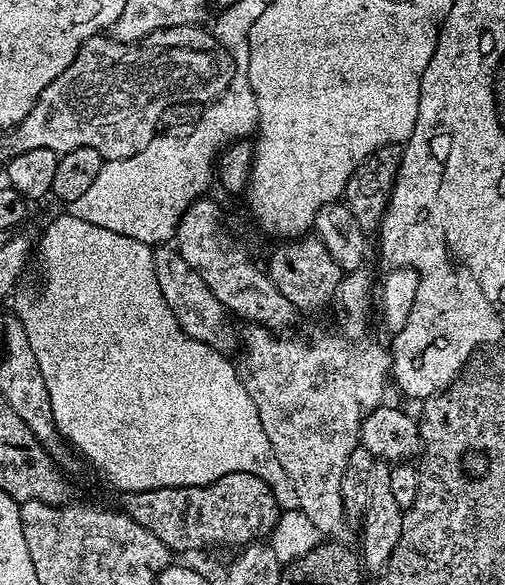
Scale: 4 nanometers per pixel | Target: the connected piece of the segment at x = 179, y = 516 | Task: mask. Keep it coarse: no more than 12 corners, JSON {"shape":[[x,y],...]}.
{"shape":[[251,472],[124,495],[170,552],[244,548],[282,513]]}

